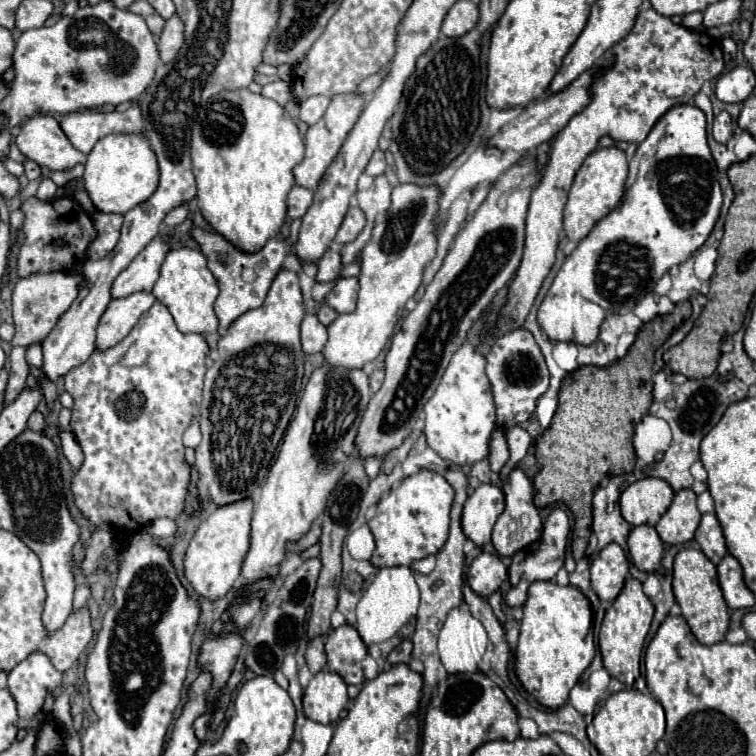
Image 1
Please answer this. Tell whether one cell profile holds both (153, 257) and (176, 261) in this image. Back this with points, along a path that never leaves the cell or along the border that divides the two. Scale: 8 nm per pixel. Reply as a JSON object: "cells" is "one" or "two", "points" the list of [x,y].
{"cells":"two","points":[[152,292],[155,282],[159,279],[160,269],[166,255],[172,249]]}

